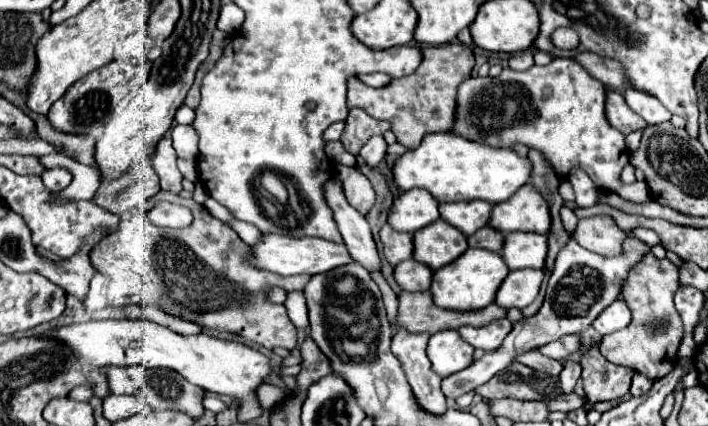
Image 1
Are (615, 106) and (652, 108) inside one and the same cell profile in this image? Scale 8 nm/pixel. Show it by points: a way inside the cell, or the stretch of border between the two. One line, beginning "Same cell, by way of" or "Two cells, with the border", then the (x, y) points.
Two cells, with the border (623, 92), (626, 103), (629, 105), (629, 108), (633, 109), (636, 113), (638, 113), (638, 115), (642, 117), (644, 121), (646, 121), (647, 126)

